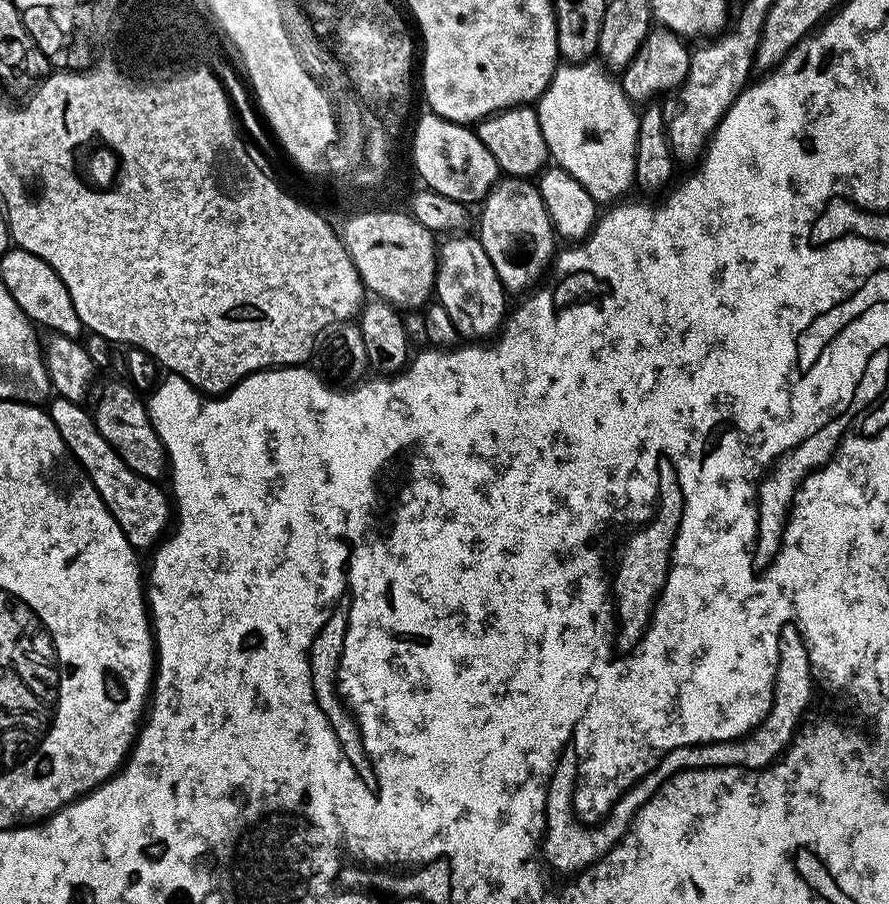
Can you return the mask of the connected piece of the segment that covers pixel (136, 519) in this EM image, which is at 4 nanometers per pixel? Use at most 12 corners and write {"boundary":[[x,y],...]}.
{"boundary":[[46,411],[133,548],[151,549],[174,516],[169,493],[134,474],[91,411]]}

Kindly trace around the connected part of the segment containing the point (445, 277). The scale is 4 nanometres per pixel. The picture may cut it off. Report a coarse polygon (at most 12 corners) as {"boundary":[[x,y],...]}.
{"boundary":[[479,237],[438,248],[437,303],[466,342],[493,339],[508,294]]}

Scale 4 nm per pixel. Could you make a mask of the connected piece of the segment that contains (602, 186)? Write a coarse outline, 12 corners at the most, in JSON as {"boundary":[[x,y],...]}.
{"boundary":[[600,62],[534,107],[548,155],[608,206],[633,191],[640,117]]}

